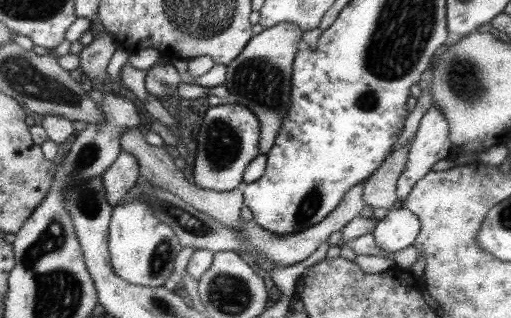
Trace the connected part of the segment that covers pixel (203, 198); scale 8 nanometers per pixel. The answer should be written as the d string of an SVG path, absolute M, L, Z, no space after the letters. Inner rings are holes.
M129 127L120 134L120 145L123 151L127 151L137 159L141 178L150 184L158 185L171 194L175 194L187 204L212 216L224 225L229 225L232 229L240 229L238 218L241 216L241 208L244 206L245 182L230 191L216 191L197 186L193 181L187 179L183 172L175 166L175 155L168 147L149 144L145 141L144 135L137 127Z

